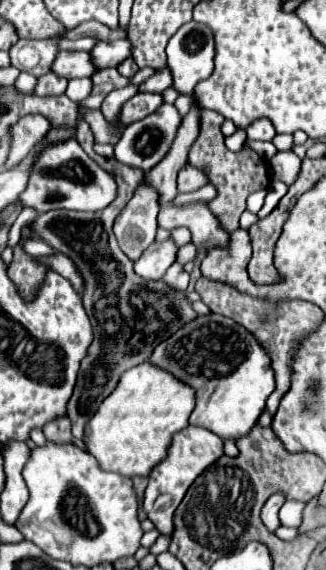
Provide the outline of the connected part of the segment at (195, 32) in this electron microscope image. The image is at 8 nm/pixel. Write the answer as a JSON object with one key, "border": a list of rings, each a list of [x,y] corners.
{"border":[[[185,23],[167,45],[167,67],[173,75],[173,89],[191,95],[201,79],[213,73],[213,35],[201,23]]]}

